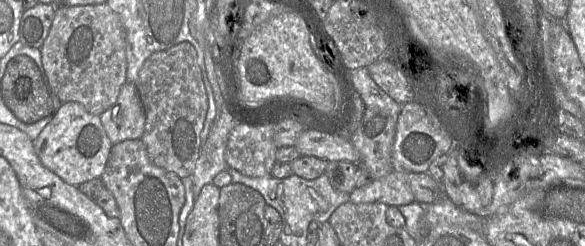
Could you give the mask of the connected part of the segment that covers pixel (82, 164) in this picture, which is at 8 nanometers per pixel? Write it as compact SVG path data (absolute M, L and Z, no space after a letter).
M78 102L63 103L33 140L35 153L41 163L64 182L75 186L102 176L112 145L100 117L89 113Z

